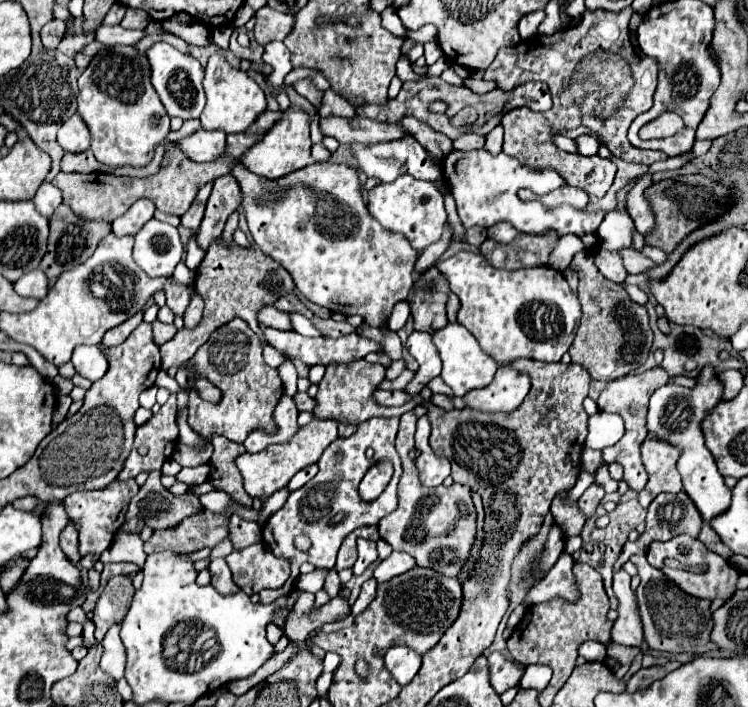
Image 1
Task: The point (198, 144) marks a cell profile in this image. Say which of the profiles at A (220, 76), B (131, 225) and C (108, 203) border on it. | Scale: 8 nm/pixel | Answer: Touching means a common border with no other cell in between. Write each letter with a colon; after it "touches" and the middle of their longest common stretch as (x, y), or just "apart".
A: touches (215, 129)
B: apart
C: touches (203, 161)

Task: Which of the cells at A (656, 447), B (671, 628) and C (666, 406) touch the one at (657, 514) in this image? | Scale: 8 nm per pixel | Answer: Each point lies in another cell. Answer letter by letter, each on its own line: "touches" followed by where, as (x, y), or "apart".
A: touches (660, 494)
B: touches (635, 554)
C: touches (694, 505)

